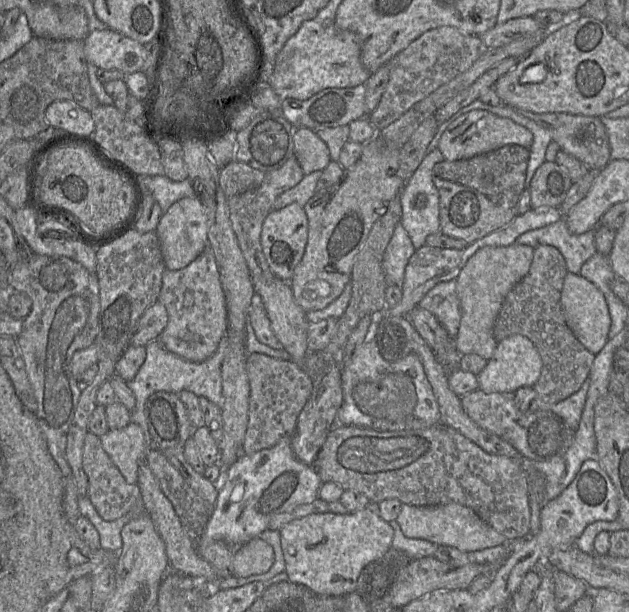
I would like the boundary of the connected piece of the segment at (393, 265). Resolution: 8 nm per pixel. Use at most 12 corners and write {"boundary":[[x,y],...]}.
{"boundary":[[399,222],[382,258],[388,286],[402,286],[416,249]]}

